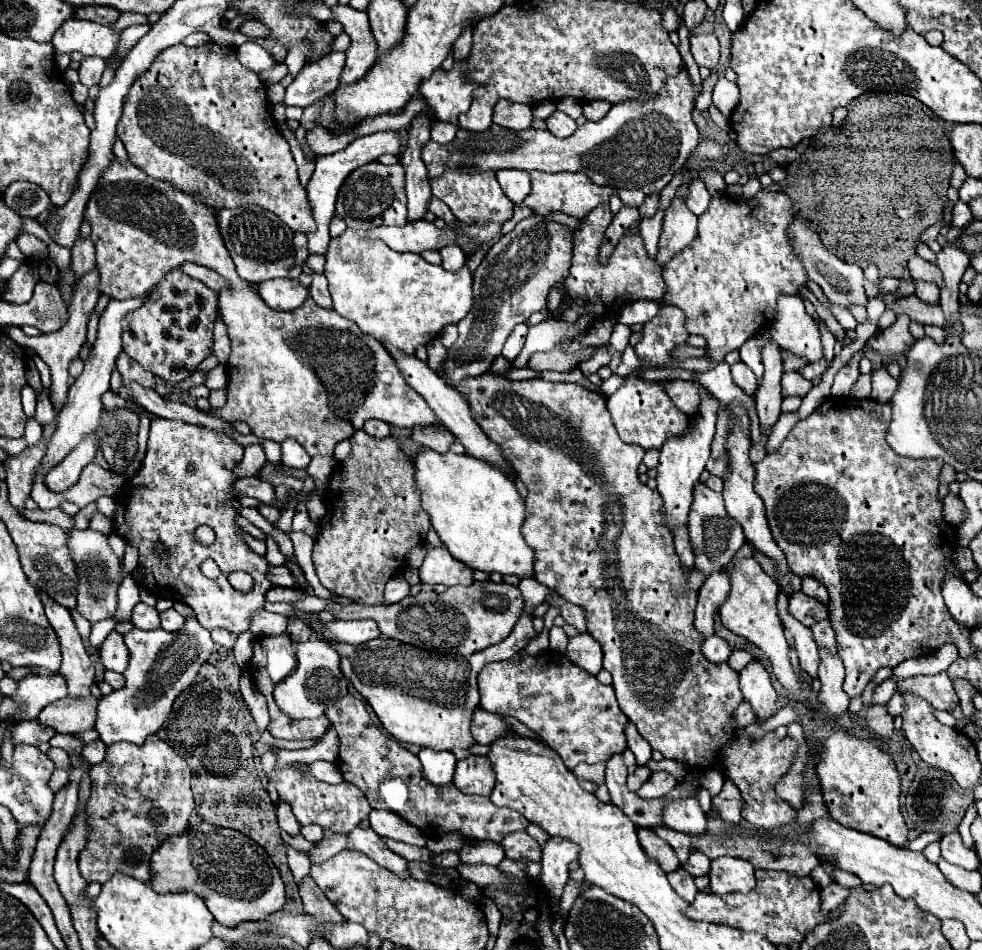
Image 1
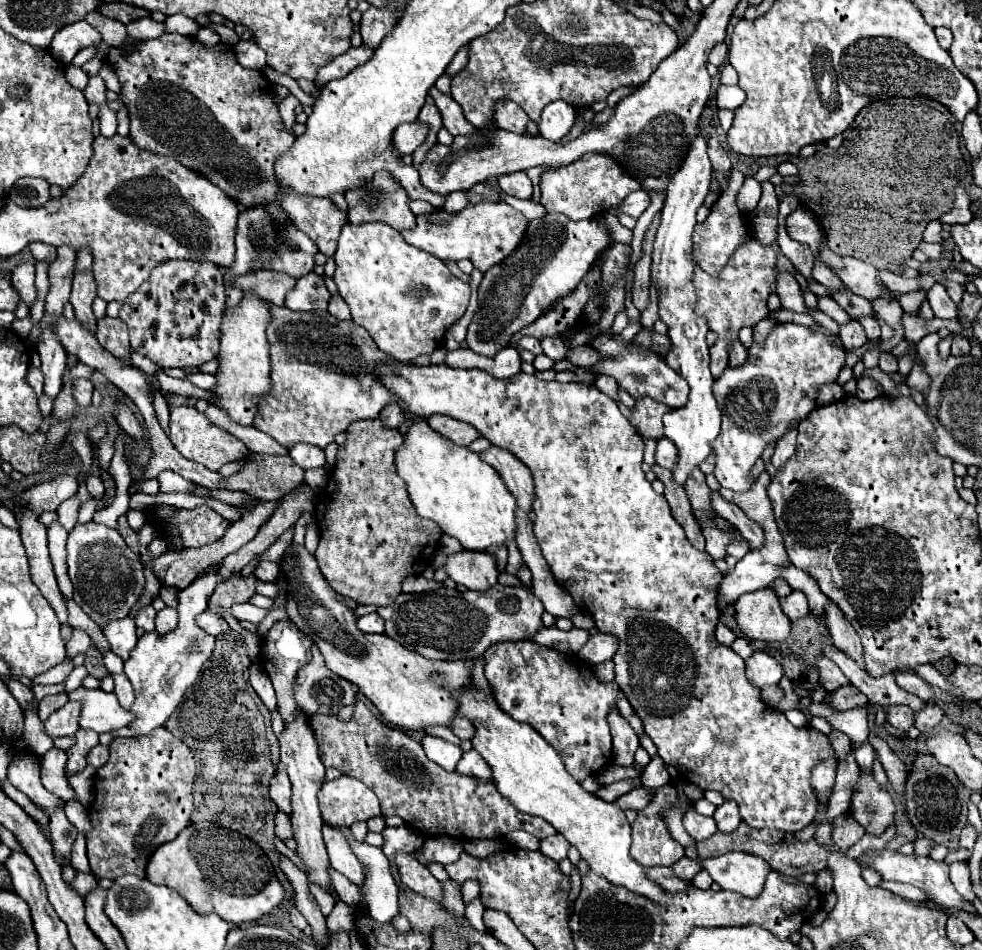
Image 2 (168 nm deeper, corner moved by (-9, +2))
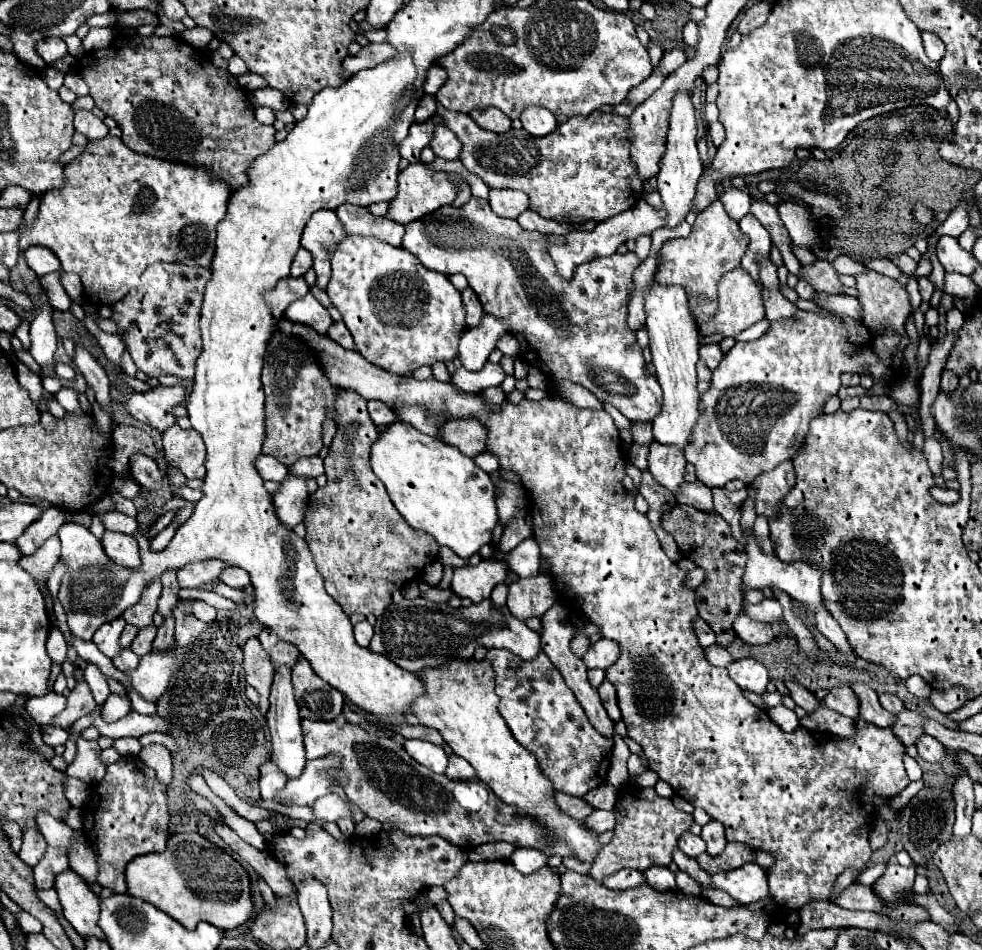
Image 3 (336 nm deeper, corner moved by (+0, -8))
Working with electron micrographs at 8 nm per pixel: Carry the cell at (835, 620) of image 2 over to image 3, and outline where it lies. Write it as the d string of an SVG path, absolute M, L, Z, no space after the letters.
M849 684L853 688L853 692L857 692L859 696L859 702L861 702L861 718L879 726L879 728L885 728L885 726L893 726L897 722L897 716L887 712L885 708L881 708L879 700L877 700L877 694L865 686L865 684Z

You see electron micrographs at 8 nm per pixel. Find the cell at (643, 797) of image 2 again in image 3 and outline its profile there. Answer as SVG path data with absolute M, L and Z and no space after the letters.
M593 810L585 820L583 820L583 826L587 830L593 830L593 832L607 832L607 830L613 830L613 824L615 824L615 814L613 812L605 812L605 810Z

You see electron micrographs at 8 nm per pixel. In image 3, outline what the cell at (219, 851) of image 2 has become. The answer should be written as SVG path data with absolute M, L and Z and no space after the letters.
M173 834L165 852L133 858L125 868L127 892L175 918L193 930L201 920L219 930L233 930L245 924L253 910L249 876L229 852L217 848L199 834Z

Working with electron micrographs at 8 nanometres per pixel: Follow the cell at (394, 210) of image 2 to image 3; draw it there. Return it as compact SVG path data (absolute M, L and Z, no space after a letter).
M343 204L341 208L337 208L337 216L343 222L349 236L371 236L371 238L379 238L391 246L401 246L403 232L405 232L403 226L393 224L391 220L373 216L367 208Z

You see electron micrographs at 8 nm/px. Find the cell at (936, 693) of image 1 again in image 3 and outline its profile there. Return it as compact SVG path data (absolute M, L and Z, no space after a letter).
M879 694L879 702L881 702L881 706L885 710L889 710L893 714L899 714L899 712L905 710L905 704L897 696L893 696L893 694Z

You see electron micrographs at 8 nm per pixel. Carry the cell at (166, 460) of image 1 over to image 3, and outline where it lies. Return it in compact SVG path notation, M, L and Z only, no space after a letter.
M177 424L163 434L165 460L175 466L185 478L205 476L205 444L195 430L181 430Z

